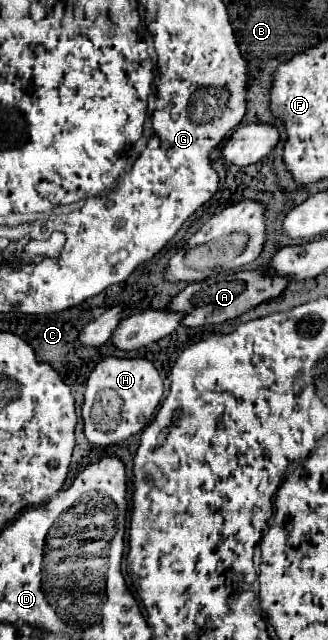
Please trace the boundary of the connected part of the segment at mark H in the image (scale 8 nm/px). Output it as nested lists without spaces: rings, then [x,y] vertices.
[[[104,357],[86,381],[82,421],[84,435],[96,447],[110,447],[144,431],[164,397],[164,381],[144,357]]]

